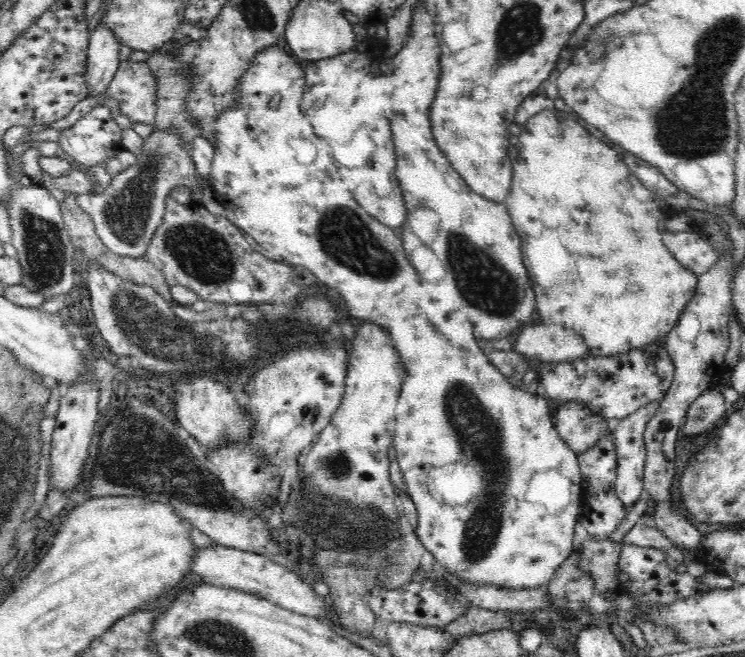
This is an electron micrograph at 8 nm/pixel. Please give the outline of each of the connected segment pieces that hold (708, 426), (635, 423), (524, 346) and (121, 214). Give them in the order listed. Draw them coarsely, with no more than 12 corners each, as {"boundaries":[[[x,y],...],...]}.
{"boundaries":[[[704,390],[686,412],[684,435],[712,434],[725,415],[719,390]],[[655,401],[615,421],[617,498],[630,510],[644,496],[645,431]],[[522,327],[513,350],[540,364],[592,356],[576,330]],[[153,126],[136,163],[76,195],[112,252],[144,256],[172,189],[202,204],[178,129]]]}

